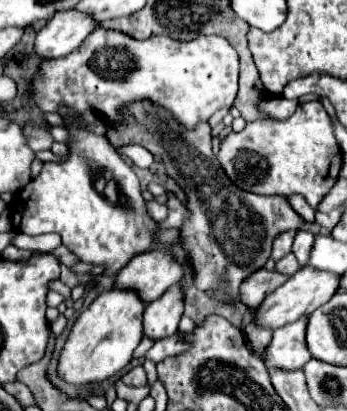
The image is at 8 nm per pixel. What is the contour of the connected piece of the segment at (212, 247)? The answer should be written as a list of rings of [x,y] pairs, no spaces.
[[[137,100],[137,102],[129,104],[127,108],[123,108],[119,112],[119,116],[123,118],[123,122],[121,120],[105,120],[103,116],[99,116],[103,126],[107,128],[107,138],[111,140],[111,144],[119,146],[119,148],[129,146],[129,144],[139,144],[139,146],[147,148],[153,156],[161,158],[161,164],[165,166],[167,176],[171,176],[185,192],[185,198],[187,198],[185,208],[189,210],[189,218],[185,218],[183,226],[181,226],[181,236],[183,236],[183,248],[187,250],[189,262],[193,264],[193,270],[195,270],[195,286],[203,292],[215,292],[221,288],[221,280],[225,280],[227,282],[225,292],[229,296],[237,296],[241,282],[245,278],[249,278],[253,272],[261,270],[265,266],[265,262],[271,258],[271,246],[273,246],[273,240],[277,238],[277,234],[281,234],[285,230],[293,230],[293,228],[297,230],[303,224],[303,220],[291,208],[287,198],[259,196],[253,192],[245,192],[229,180],[229,176],[221,168],[217,156],[211,150],[209,122],[199,122],[193,130],[187,130],[173,118],[173,114],[167,108],[161,108],[159,104],[153,104],[151,100]]]

